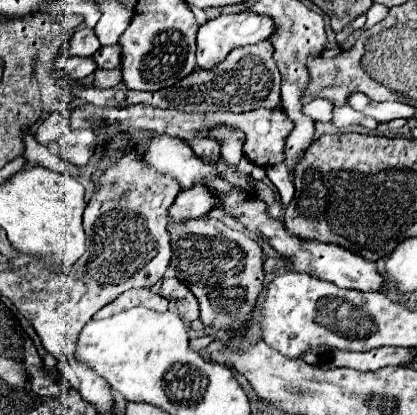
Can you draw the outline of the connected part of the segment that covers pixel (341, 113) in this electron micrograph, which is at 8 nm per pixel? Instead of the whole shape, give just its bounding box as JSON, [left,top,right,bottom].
[331,104,378,129]

